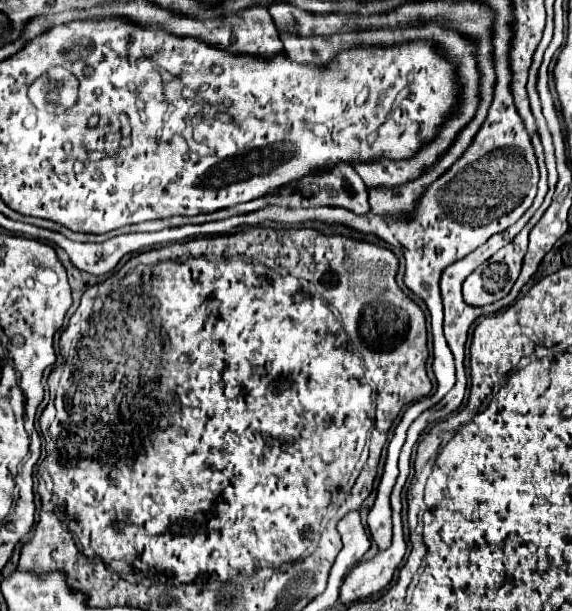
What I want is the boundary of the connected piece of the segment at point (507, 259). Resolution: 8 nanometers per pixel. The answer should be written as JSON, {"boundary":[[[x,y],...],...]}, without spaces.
{"boundary":[[[530,219],[526,223],[526,227],[516,235],[516,239],[512,241],[514,247],[502,247],[502,297],[506,297],[506,287],[510,287],[510,279],[518,279],[520,275],[520,267],[522,267],[522,259],[526,255],[526,247],[528,247],[528,233],[530,229],[536,225],[538,219]]]}

